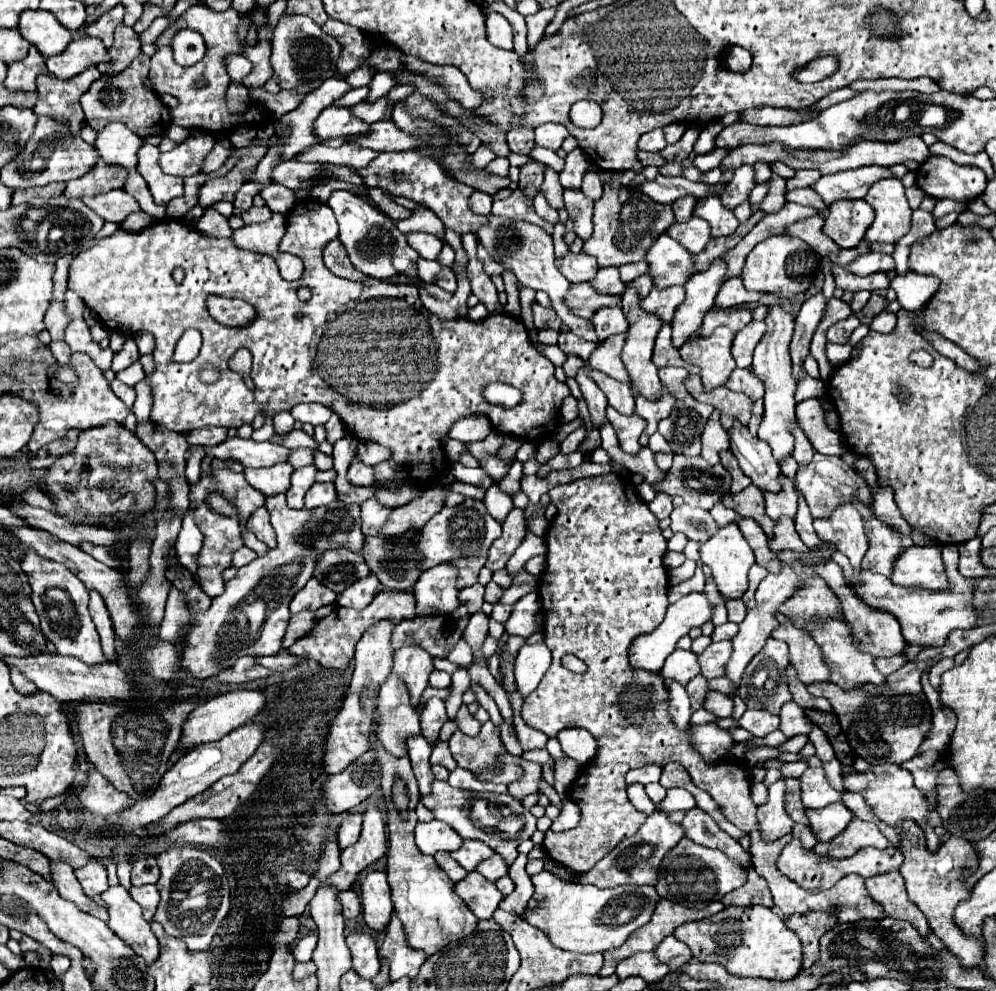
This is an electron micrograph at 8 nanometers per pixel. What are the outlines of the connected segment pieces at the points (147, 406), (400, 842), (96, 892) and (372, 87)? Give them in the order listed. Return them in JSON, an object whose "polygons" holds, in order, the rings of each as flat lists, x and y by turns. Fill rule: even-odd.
{"polygons":[[[143,378,139,384,135,384,135,390,137,390,137,398,135,398,135,404,131,408,133,414,137,416,137,420,150,418,153,400,151,384,147,382,147,378]],[[371,732,371,746,379,754,381,764,381,790,385,796,385,810,387,810,387,826,389,826,389,852,387,852,387,882,391,888,391,898,395,906,397,918,403,922,403,928,407,930,407,944,411,948,423,950,429,958,429,954,435,954,439,948,447,946,455,938,469,936,475,926,477,918,475,914,461,902,461,898,455,894,455,884,451,878,437,866,433,856,421,854,421,850,415,844,415,824,417,818,413,814,417,802,419,802,419,790,417,782,409,764,409,758,395,758,389,752,383,750,379,740,375,738,375,732],[395,778,401,778,409,790,409,812,403,816,395,806,391,806,391,786]],[[89,862,85,868,75,870,75,876,77,876,77,880,81,882,83,892,85,892,91,900,95,900,99,906,107,908,107,904,101,900,103,890,109,888,109,886,107,886,107,870,105,870,105,866,103,866,101,862]],[[377,72,375,78,369,82,369,94,367,94,367,100,365,102,377,102,393,86,395,86,395,80,393,80,393,76,389,72]]]}

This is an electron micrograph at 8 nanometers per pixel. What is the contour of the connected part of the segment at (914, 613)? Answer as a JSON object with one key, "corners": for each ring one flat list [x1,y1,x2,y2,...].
{"corners":[[945,544,942,547,942,559,945,565,946,574,951,582,951,590,947,592,927,592,927,590,919,590,919,588,903,588,893,584,889,578,885,578,883,574,877,574,873,570,853,570,853,566,849,564,849,560,835,552,831,556,833,562,837,562,843,572,845,578,851,582,861,582,859,586,855,586,857,594,863,598,865,604,877,608,877,610,885,610,891,612,901,628,903,628,903,636,909,644,917,644,917,646,943,646,943,642,947,640,949,632,955,628,973,628,977,622,977,614,971,606,971,584,975,580,964,578,957,570,957,562,959,561,959,551,956,544]]}

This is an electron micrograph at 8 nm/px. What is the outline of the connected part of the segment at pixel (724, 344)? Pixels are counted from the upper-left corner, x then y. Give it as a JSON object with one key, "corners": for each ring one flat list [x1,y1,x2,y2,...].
{"corners":[[717,328,711,336,693,336,681,346,681,358,701,368,701,382,705,390,713,390,727,382,729,374,737,368,731,356,731,342,735,332,729,328]]}

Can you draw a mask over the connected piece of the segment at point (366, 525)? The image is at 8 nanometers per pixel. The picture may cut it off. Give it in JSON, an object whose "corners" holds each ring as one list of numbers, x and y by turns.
{"corners":[[369,498,361,504,361,530,365,536,377,536,379,528,385,524,391,508,381,506,375,498]]}

